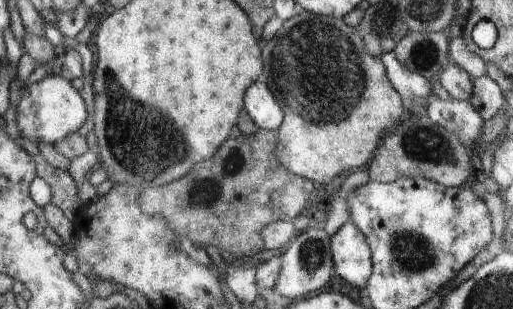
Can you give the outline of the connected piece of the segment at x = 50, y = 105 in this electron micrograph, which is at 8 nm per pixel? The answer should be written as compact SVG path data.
M50 72L40 81L22 88L21 99L17 103L16 120L21 137L30 141L55 145L66 135L81 129L87 119L87 107L81 95L71 84L71 80L60 73Z

